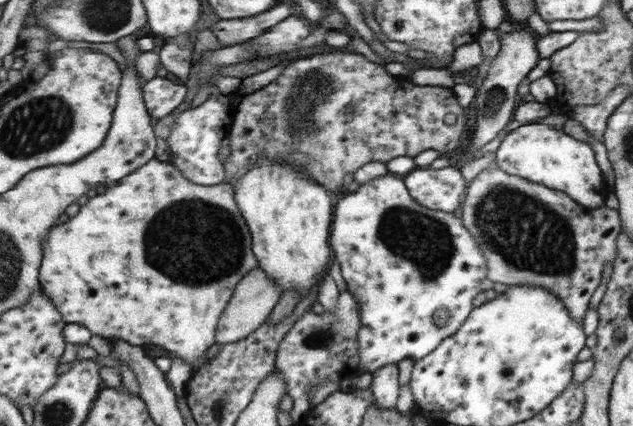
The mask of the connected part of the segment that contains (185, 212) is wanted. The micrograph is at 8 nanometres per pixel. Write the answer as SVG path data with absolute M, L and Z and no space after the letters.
M149 160L143 167L137 168L131 175L125 176L119 182L109 186L107 192L99 192L90 198L86 204L80 206L81 210L67 222L57 224L57 228L49 231L49 236L43 243L43 266L40 268L40 284L43 292L51 298L60 310L61 316L67 323L77 323L88 327L97 336L104 339L121 338L133 346L155 344L161 346L172 358L184 360L191 365L192 373L200 370L194 364L207 364L203 358L213 344L215 344L216 331L219 329L219 319L227 303L231 301L235 288L242 282L248 272L257 268L258 261L252 252L252 234L241 211L235 201L235 189L231 182L225 181L213 186L197 184L184 176L176 165L169 161Z

